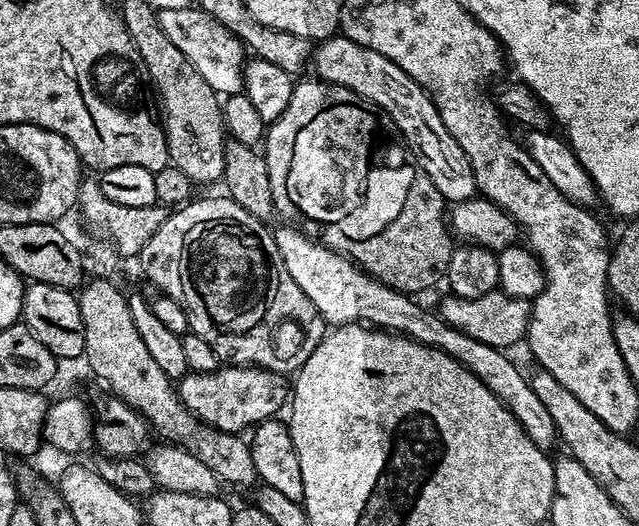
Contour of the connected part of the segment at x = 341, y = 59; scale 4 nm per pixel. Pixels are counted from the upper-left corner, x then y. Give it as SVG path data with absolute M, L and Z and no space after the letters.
M335 35L323 40L315 48L312 67L315 67L315 76L319 80L349 88L383 114L388 114L393 125L400 130L401 137L408 142L408 147L416 158L413 159L415 166L419 167L426 177L430 177L433 187L444 195L449 204L455 205L477 198L474 169L466 153L462 153L462 145L458 145L458 141L450 137L450 129L442 125L442 117L430 94L418 86L400 66L343 35Z

